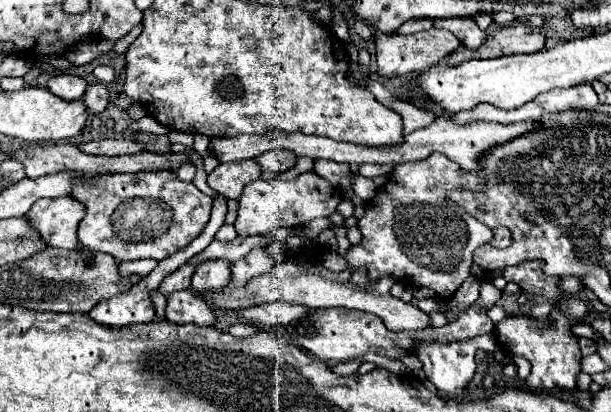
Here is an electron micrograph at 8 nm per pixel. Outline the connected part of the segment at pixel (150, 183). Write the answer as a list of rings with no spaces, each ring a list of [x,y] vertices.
[[[171,170],[157,172],[135,172],[135,174],[107,174],[101,180],[93,180],[93,188],[81,188],[81,184],[71,192],[81,204],[85,204],[87,214],[79,224],[79,242],[89,252],[111,254],[119,262],[153,258],[163,260],[177,250],[189,246],[207,226],[213,198],[203,194],[195,184],[181,182]]]

